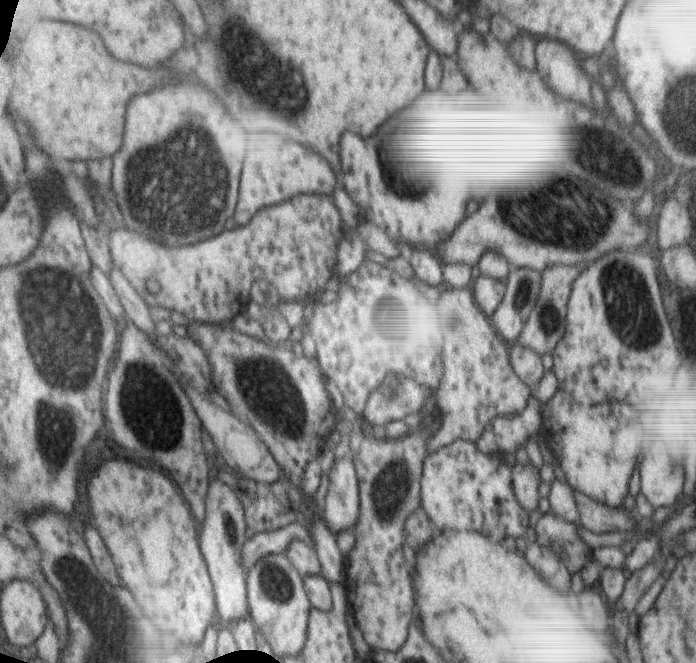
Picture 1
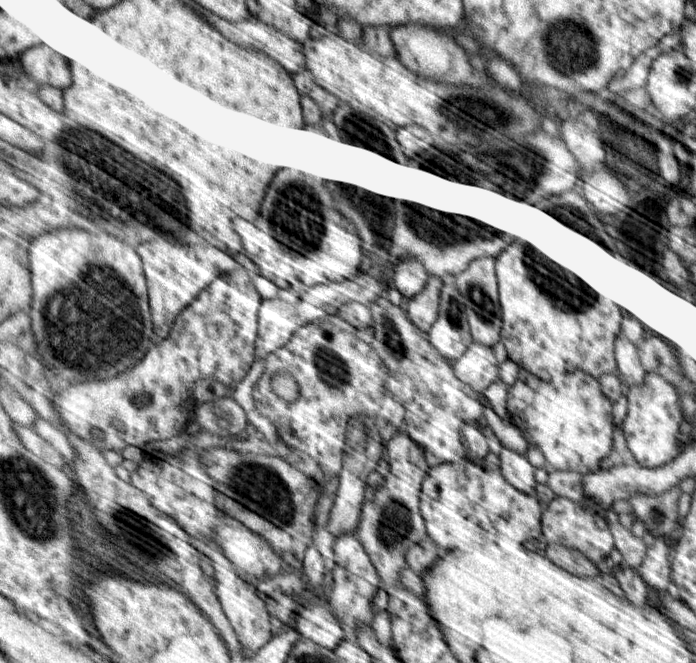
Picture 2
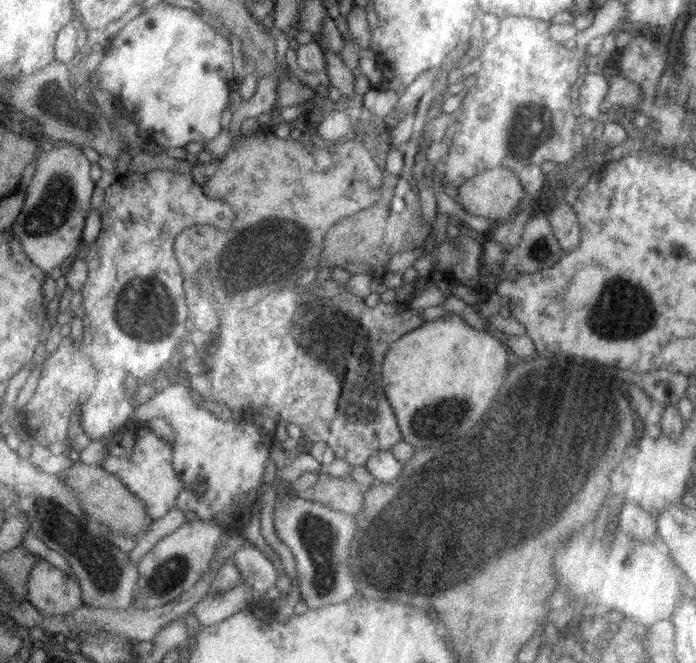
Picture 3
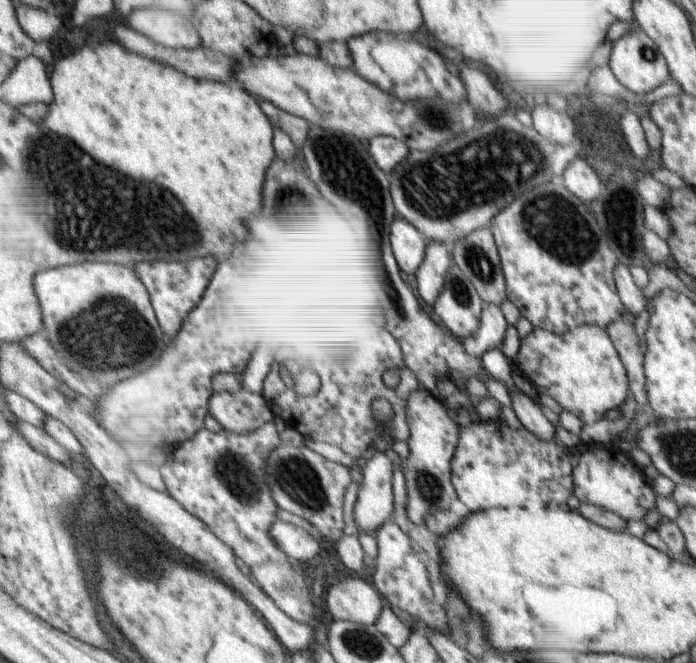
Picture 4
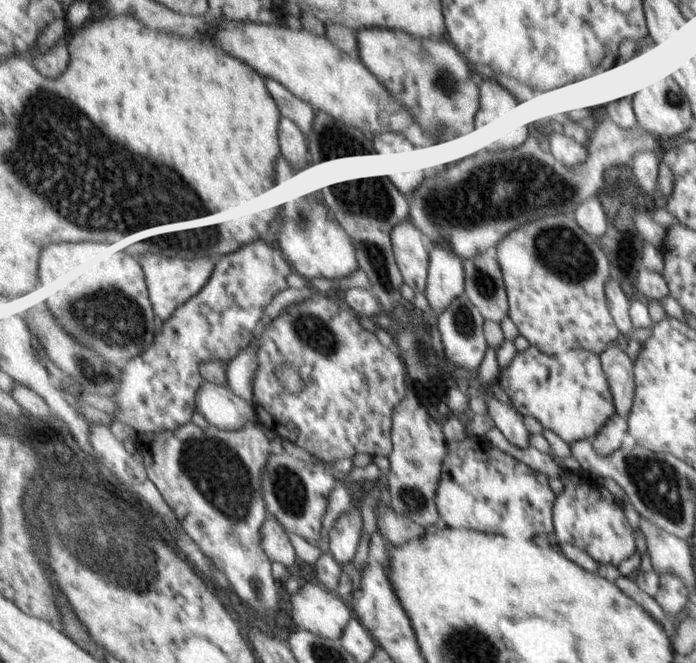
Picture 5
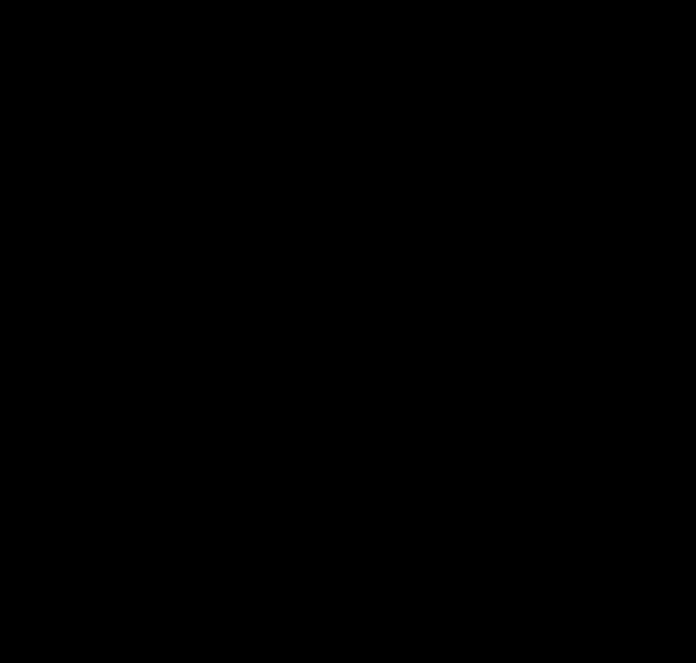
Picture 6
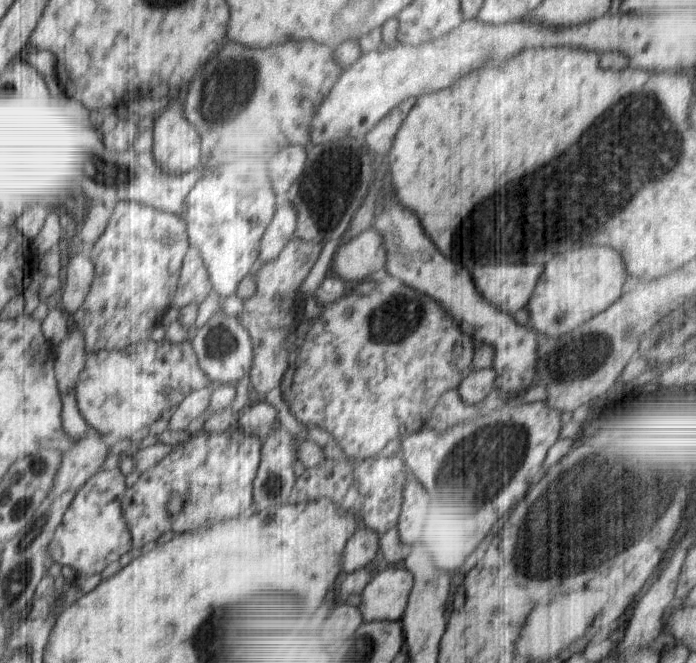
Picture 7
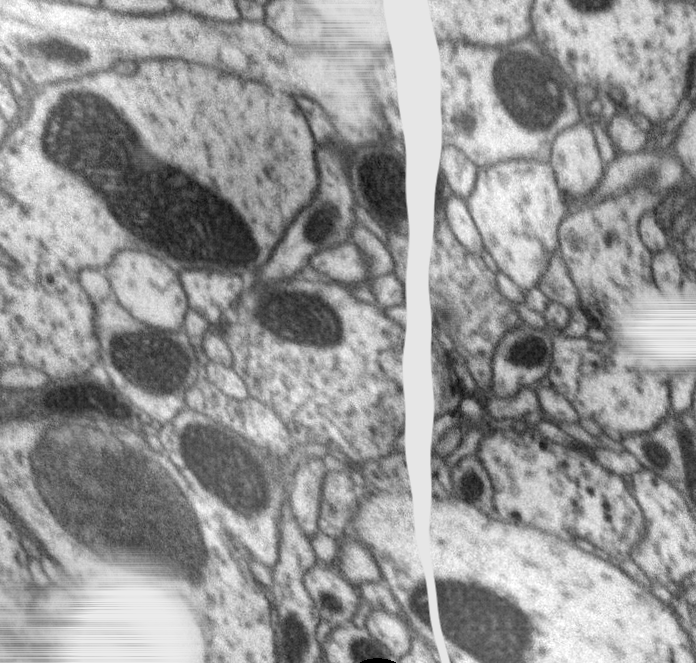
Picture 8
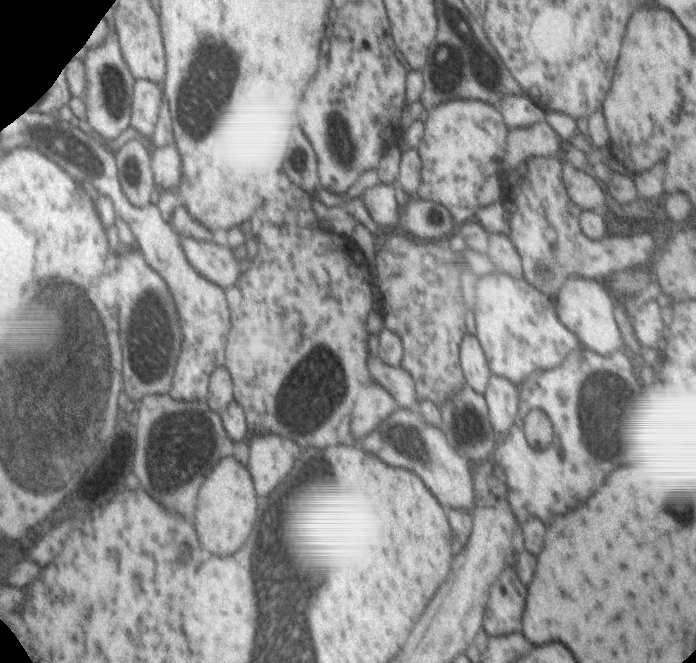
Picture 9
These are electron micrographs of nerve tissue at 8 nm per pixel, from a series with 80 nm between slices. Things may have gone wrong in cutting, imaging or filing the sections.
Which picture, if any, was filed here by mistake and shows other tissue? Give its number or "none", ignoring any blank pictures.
3

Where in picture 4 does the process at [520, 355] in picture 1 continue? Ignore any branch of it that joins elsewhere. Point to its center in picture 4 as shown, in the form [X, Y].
[494, 327]

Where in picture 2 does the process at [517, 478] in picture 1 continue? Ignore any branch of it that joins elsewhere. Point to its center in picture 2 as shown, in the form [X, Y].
[517, 468]

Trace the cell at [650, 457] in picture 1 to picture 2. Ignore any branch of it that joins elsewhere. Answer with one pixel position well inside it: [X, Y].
[651, 427]

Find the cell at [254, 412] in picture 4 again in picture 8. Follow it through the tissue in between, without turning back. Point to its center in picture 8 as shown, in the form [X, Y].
[235, 385]

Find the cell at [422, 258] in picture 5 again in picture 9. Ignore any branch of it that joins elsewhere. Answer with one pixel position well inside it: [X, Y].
[477, 370]

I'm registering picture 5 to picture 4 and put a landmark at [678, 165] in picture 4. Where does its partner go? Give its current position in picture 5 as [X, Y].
[687, 209]

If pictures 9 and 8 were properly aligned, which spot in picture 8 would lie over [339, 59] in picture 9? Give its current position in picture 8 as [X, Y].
[586, 533]

